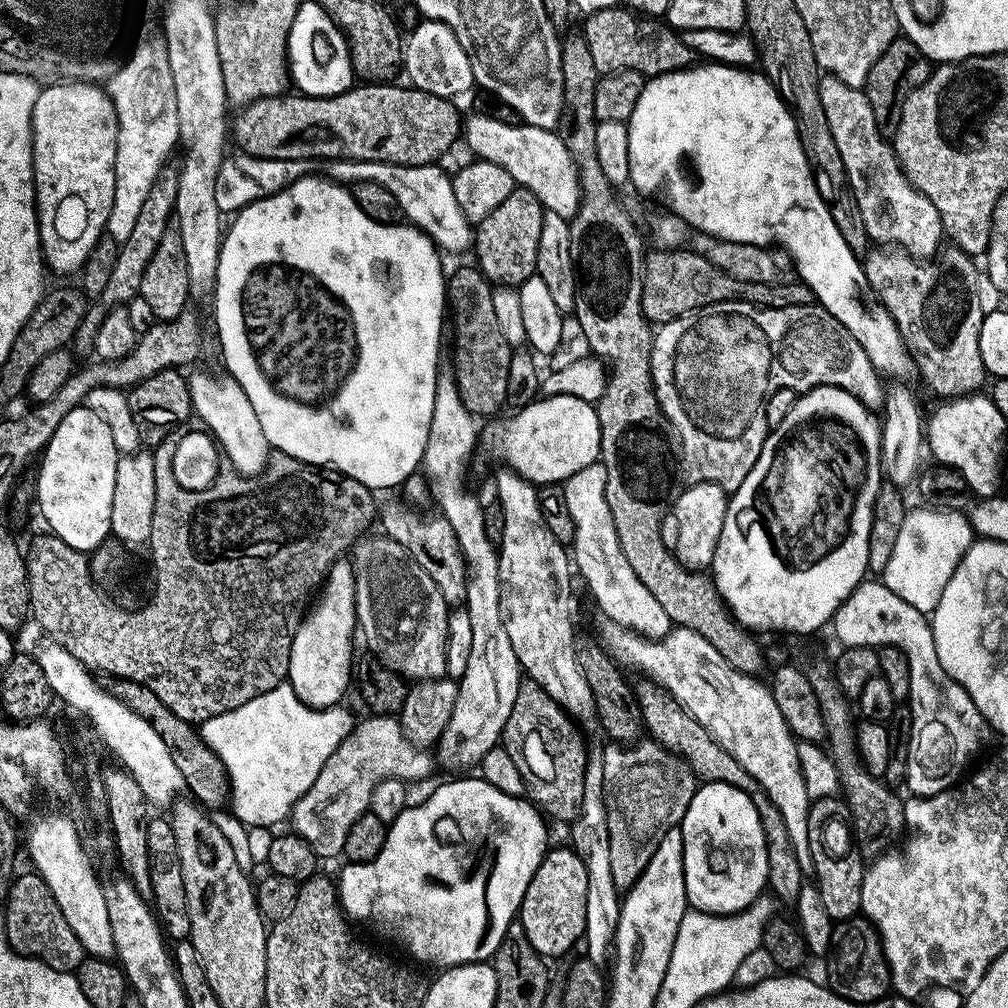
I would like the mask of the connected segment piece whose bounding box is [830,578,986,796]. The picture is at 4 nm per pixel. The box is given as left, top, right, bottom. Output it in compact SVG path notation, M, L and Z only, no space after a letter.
M868 578L846 597L842 606L838 606L830 621L831 628L844 648L866 646L879 650L889 644L898 646L906 654L910 662L908 700L912 710L912 729L903 783L908 784L912 796L933 796L953 787L969 771L968 763L979 754L980 747L984 744L986 725L984 715L980 713L978 706L974 706L970 694L966 694L964 687L954 682L954 678L950 678L946 670L942 670L942 662L938 662L938 650L934 646L934 634L929 617L925 613L914 610L910 602L898 598L898 594L894 594L894 590L887 588L879 579Z

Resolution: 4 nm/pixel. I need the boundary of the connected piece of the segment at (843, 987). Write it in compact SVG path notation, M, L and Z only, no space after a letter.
M857 914L850 920L839 921L833 927L832 944L826 963L828 963L827 987L842 998L858 1006L871 1006L875 1000L883 1000L889 995L892 979L882 950L880 935L862 914Z

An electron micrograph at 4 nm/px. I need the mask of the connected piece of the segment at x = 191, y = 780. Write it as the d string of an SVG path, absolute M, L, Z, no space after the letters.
M113 679L110 690L123 704L130 706L130 710L134 710L134 714L138 714L138 718L146 718L146 722L150 722L150 726L154 726L154 730L158 730L162 742L166 742L166 746L170 746L170 758L174 758L178 770L182 770L185 789L189 793L192 791L191 799L208 810L223 809L229 803L232 795L231 782L222 759L218 758L218 754L203 741L199 731L182 718L178 718L178 714L174 714L174 710L162 706L162 698L158 698L158 694L154 694L154 690L142 686L142 682Z

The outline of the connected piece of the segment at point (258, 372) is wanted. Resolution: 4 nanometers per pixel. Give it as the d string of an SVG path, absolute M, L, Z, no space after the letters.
M305 174L300 179L295 180L290 186L286 186L280 192L275 192L272 196L267 196L261 200L255 200L253 204L248 204L235 213L233 224L227 225L224 240L220 244L220 253L218 254L218 270L216 271L216 283L214 285L214 297L216 296L216 332L220 335L220 352L224 355L224 364L227 375L246 390L246 398L250 398L250 406L254 406L254 414L258 414L258 422L262 422L262 434L266 434L269 445L275 451L285 452L288 456L298 458L307 464L319 464L321 466L331 466L335 471L344 476L354 478L362 482L373 490L379 488L392 488L403 485L404 481L413 475L412 472L421 467L424 451L426 450L426 438L430 434L430 418L434 414L434 386L436 385L436 374L441 367L440 361L440 331L446 328L446 271L440 265L441 249L436 247L435 241L427 232L421 232L419 228L407 223L398 224L377 224L374 218L362 214L354 202L351 191L323 175L312 176Z

